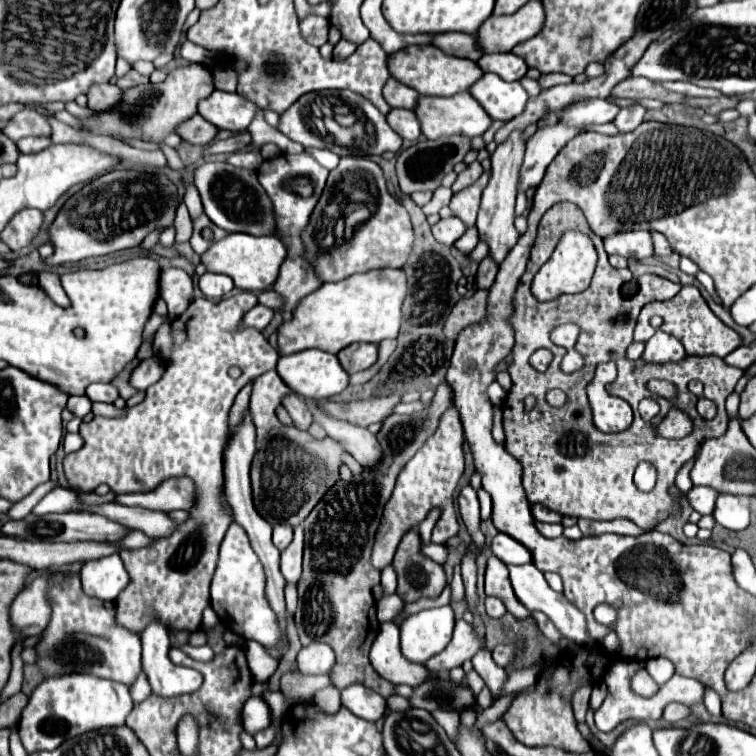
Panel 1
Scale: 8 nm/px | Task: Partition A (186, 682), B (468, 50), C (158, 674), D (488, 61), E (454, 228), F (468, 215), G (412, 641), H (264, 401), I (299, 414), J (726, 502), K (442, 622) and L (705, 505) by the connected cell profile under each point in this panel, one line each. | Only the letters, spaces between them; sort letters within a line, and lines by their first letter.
A C
B
D
E
F
G K
H
I
J
L

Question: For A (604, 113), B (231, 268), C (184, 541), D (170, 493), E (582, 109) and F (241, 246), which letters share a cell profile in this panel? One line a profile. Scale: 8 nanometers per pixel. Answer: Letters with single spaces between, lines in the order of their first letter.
A E
B F
C
D

